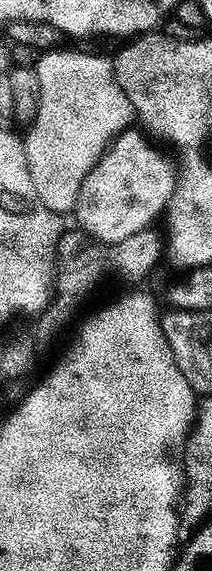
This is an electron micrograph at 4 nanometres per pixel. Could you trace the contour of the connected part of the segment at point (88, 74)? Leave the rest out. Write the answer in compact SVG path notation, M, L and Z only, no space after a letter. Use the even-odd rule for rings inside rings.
M65 49L42 53L37 59L35 69L39 76L39 108L35 120L28 123L29 135L23 138L27 168L37 198L51 212L62 216L68 215L68 210L70 213L76 207L79 188L87 172L95 168L113 139L130 129L135 122L133 105L131 100L127 100L127 92L119 88L119 80L115 80L112 61L101 54Z

